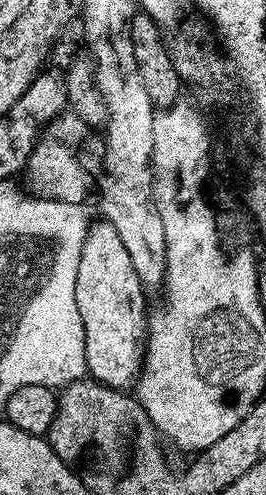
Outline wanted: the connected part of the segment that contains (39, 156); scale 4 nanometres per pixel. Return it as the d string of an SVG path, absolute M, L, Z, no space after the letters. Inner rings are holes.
M68 110L56 117L51 124L43 129L42 135L37 140L34 150L28 159L26 177L27 187L37 196L46 196L49 200L66 200L79 204L87 201L87 196L97 191L104 170L104 141L101 133L91 128L75 112Z

